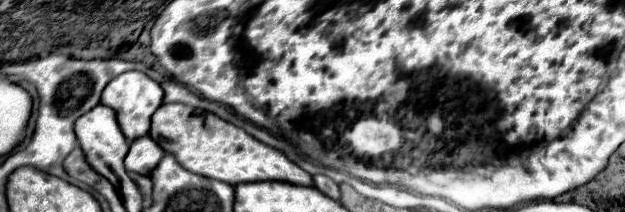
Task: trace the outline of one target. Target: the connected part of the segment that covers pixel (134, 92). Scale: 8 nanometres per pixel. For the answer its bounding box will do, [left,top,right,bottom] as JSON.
[102,71,162,141]

